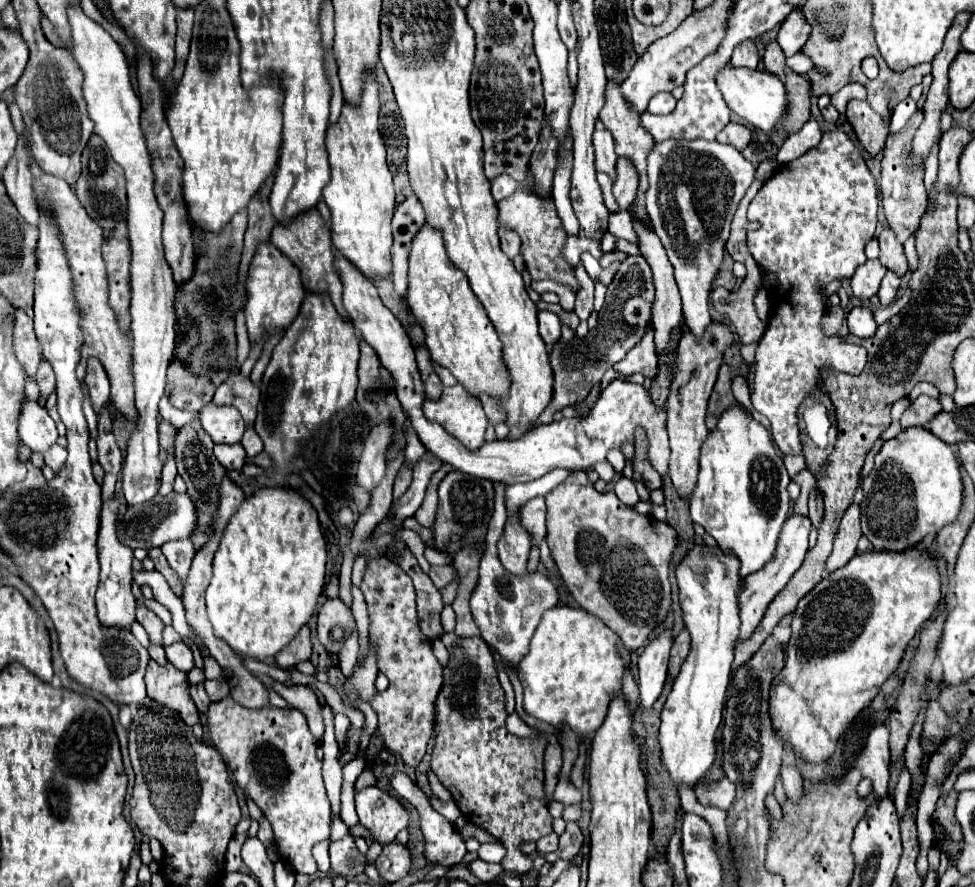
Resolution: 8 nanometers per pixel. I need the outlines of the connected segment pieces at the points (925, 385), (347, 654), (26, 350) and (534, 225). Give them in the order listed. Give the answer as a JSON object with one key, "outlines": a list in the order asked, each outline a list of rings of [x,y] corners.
{"outlines":[[[[919,382],[913,390],[911,390],[911,394],[909,394],[909,400],[913,402],[917,396],[921,396],[921,394],[925,394],[927,396],[931,396],[931,398],[937,398],[939,396],[939,390],[933,386],[933,384],[929,384],[929,382]]],[[[353,632],[353,634],[345,640],[343,648],[339,650],[339,668],[341,668],[343,676],[345,676],[345,680],[353,676],[353,670],[355,670],[355,664],[357,664],[357,654],[359,654],[357,632]]],[[[15,312],[15,328],[13,328],[13,348],[17,360],[25,366],[29,376],[35,376],[35,370],[41,362],[39,342],[35,340],[33,332],[33,318],[29,318],[25,312]]],[[[531,170],[527,172],[527,180],[523,184],[517,184],[517,190],[499,204],[499,222],[513,228],[521,240],[523,240],[523,258],[527,264],[527,270],[531,272],[531,278],[535,280],[553,280],[557,284],[569,286],[573,292],[579,292],[579,282],[575,280],[575,268],[563,258],[563,244],[567,240],[565,228],[561,224],[561,218],[557,216],[553,198],[551,200],[539,200],[535,196],[535,180],[531,176]]]]}

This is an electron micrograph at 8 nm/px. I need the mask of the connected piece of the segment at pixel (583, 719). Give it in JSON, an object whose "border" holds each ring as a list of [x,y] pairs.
{"border":[[[555,606],[543,612],[541,622],[531,638],[529,654],[519,664],[519,678],[523,682],[523,692],[525,692],[525,710],[531,716],[555,728],[567,724],[575,734],[585,738],[603,724],[611,700],[619,694],[623,686],[623,674],[629,668],[629,664],[631,658],[627,648],[621,646],[615,632],[611,632],[611,628],[607,628],[599,618],[591,616],[581,608]]]}

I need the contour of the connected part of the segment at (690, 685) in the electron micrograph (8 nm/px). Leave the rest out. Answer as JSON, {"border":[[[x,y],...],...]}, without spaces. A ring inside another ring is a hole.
{"border":[[[693,546],[677,566],[679,606],[685,628],[691,634],[691,652],[667,696],[659,732],[663,764],[675,786],[681,782],[695,786],[715,760],[715,734],[719,732],[725,692],[731,682],[733,648],[739,640],[737,594],[743,586],[739,568],[741,564],[735,556],[727,556],[721,548],[709,546]]]}

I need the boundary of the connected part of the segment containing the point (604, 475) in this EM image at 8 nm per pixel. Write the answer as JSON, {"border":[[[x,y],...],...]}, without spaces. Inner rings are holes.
{"border":[[[603,461],[592,467],[593,470],[598,472],[600,479],[610,482],[616,474],[615,469],[608,461]]]}

